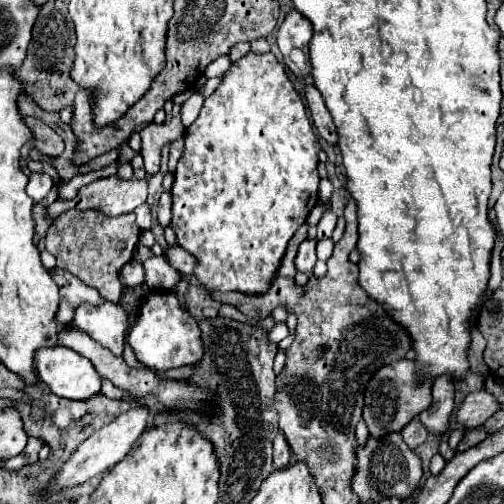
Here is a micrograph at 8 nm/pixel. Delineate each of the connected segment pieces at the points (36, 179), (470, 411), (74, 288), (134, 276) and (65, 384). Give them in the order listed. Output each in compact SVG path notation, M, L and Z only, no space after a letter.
M31 174L29 176L27 194L33 198L33 202L41 202L41 198L45 198L51 188L53 188L53 180L47 174Z
M479 390L467 394L467 398L461 402L455 414L455 420L465 428L477 428L497 410L499 410L499 402L489 392Z
M53 268L49 270L51 278L55 280L55 284L59 286L59 310L57 310L57 322L63 326L63 324L71 324L73 320L73 312L79 304L83 302L91 302L91 304L101 304L103 298L101 294L91 288L91 286L85 286L79 278L75 278L73 274L69 274L67 270L61 270L61 268Z
M137 260L127 262L127 266L123 266L123 270L119 272L119 280L121 280L123 286L129 286L129 288L141 284L143 282L143 266L141 266L141 262L137 262Z
M39 348L35 370L49 390L61 398L83 400L101 390L101 378L93 364L71 348Z

